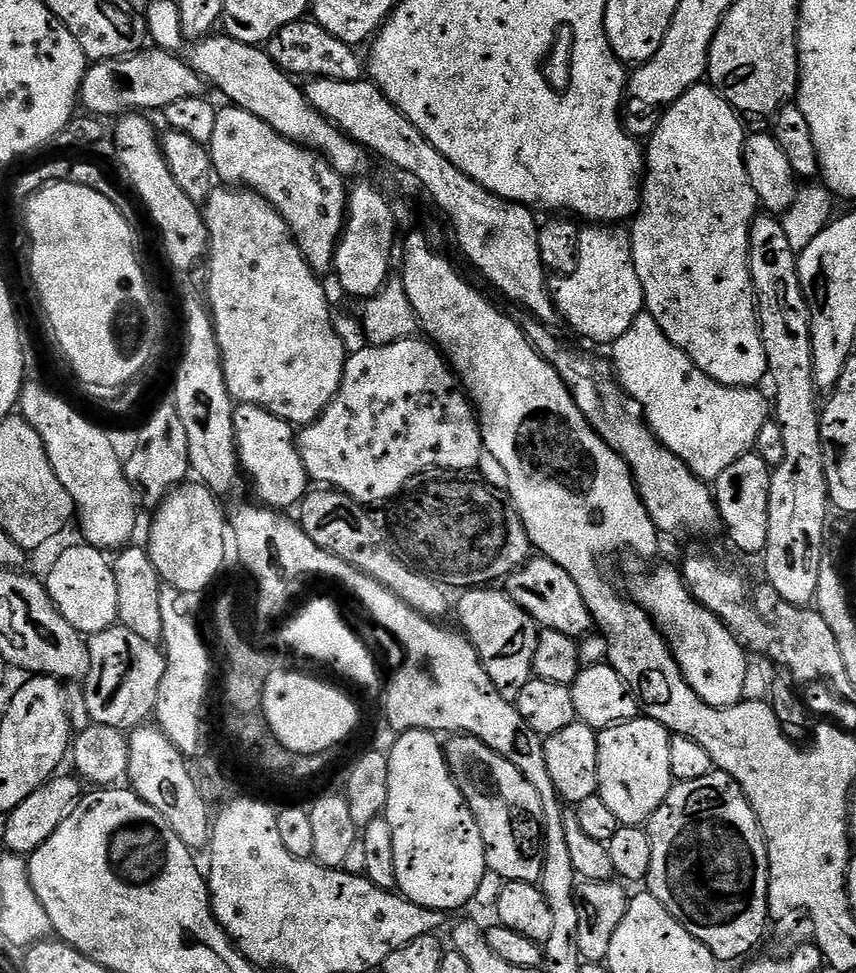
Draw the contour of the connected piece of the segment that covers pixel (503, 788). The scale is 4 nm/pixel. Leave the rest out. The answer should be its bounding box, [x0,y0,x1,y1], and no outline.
[444,734,544,884]

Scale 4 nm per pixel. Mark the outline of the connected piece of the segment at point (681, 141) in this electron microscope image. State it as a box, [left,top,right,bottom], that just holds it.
[630,82,768,388]

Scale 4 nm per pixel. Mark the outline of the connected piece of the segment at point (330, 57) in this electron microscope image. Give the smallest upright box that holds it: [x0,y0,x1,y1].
[266,19,362,80]

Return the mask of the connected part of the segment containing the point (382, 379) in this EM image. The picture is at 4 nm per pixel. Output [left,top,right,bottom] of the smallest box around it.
[298,338,485,506]

